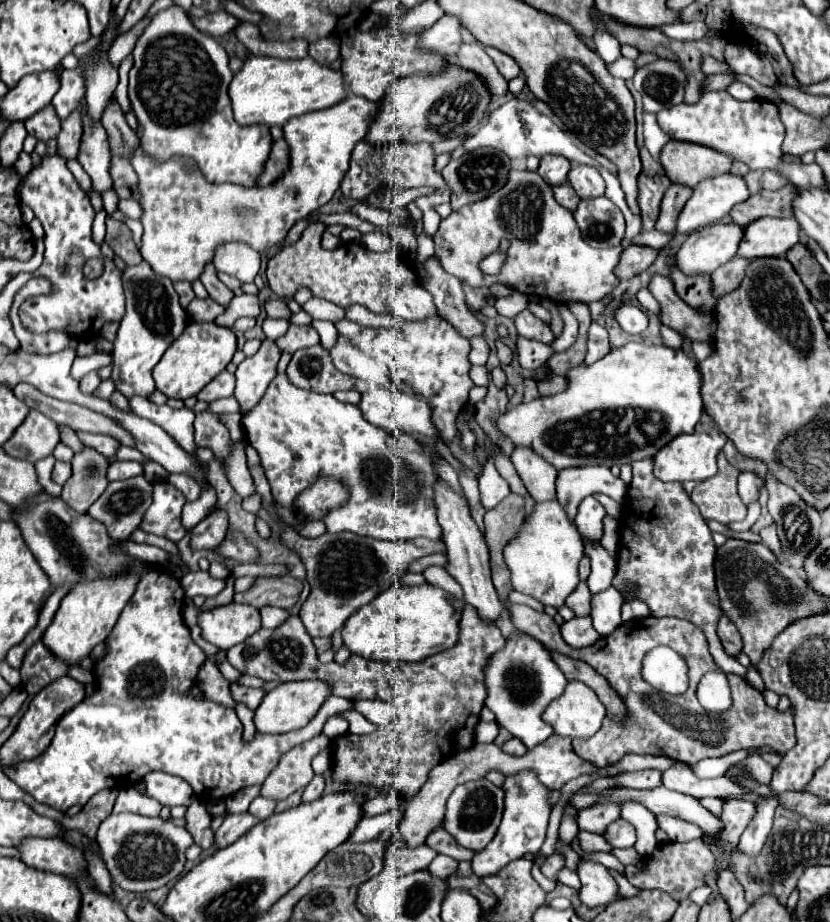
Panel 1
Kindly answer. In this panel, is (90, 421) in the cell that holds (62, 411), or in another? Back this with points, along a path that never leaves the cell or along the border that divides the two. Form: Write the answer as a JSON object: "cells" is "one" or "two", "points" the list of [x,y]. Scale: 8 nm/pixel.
{"cells":"one","points":[[76,410]]}

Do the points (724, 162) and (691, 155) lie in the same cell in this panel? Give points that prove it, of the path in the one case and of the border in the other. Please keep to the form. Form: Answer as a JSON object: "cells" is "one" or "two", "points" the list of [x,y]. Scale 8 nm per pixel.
{"cells":"one","points":[[707,156]]}

